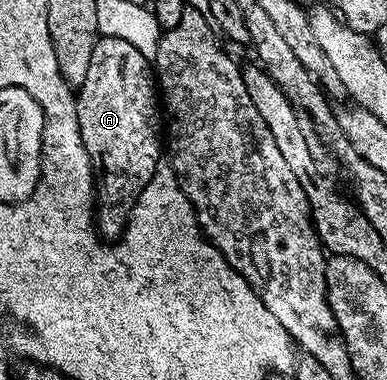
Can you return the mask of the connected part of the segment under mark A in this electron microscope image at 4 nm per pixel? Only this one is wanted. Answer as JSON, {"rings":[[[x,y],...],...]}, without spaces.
{"rings":[[[101,36],[94,45],[85,80],[77,88],[76,114],[83,149],[91,159],[92,175],[96,177],[93,186],[95,228],[102,239],[113,242],[122,237],[141,192],[151,185],[151,180],[161,166],[159,158],[163,145],[163,118],[157,80],[150,61],[129,42],[117,37]]]}

